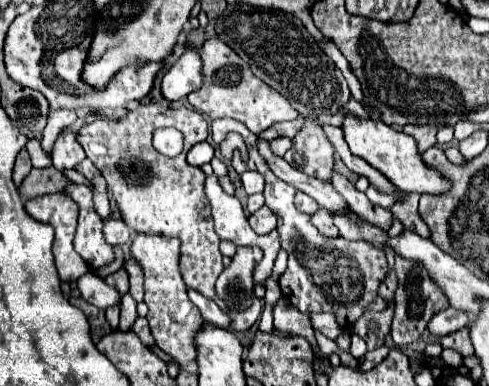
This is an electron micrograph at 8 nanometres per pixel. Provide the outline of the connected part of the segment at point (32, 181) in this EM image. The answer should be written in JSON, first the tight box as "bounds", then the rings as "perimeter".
{"bounds":[19,166,69,200],"perimeter":[[[55,166],[49,168],[33,168],[29,172],[29,176],[21,182],[19,192],[23,200],[31,200],[35,196],[43,196],[49,194],[49,188],[63,188],[69,180],[63,176],[63,172],[59,172]]]}

